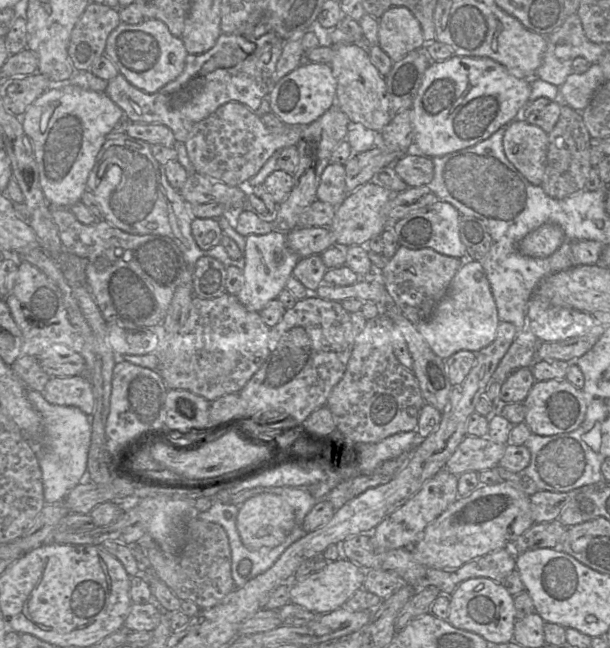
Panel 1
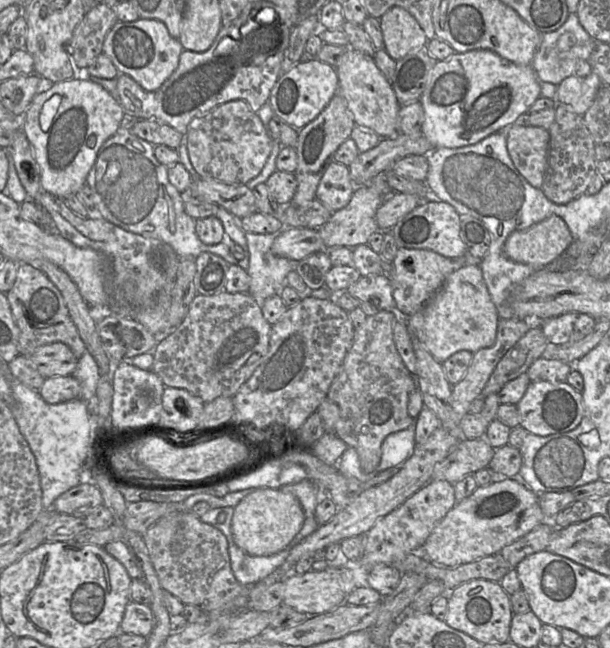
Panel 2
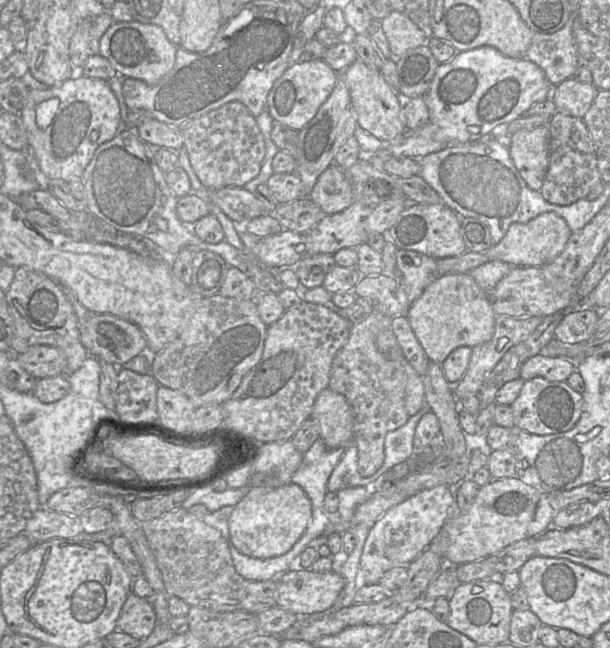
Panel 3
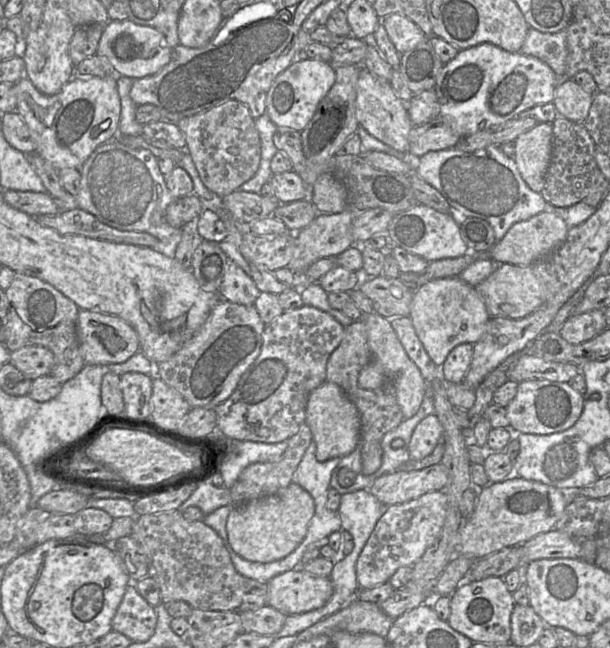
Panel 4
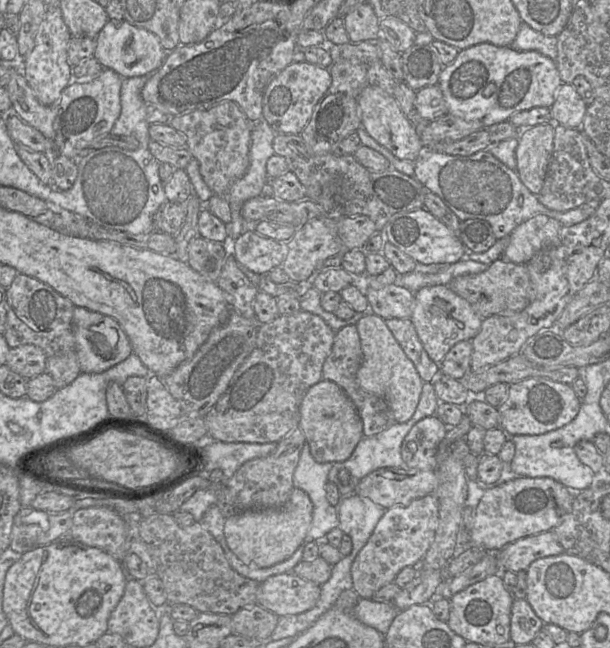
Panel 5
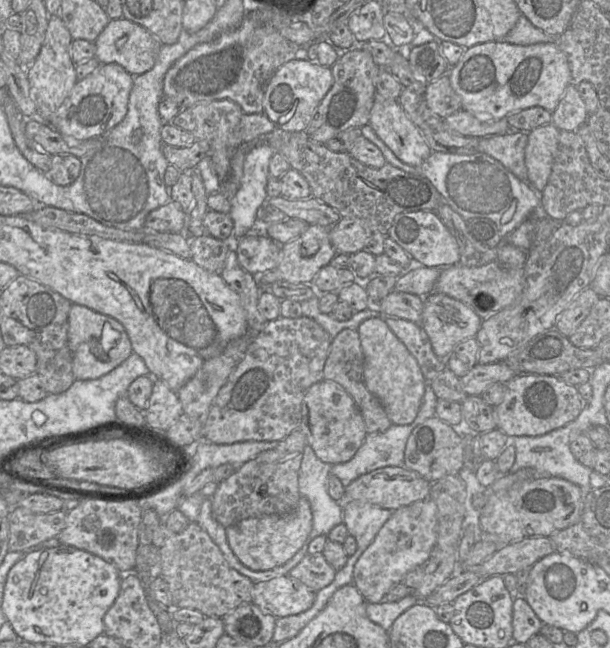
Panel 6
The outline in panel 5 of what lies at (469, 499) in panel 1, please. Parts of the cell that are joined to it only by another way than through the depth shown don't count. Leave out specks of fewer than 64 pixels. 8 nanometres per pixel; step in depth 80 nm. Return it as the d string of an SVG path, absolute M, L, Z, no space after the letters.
M511 474L485 490L470 531L471 544L487 553L497 553L508 544L531 535L553 530L571 512L572 490L547 477L518 477Z

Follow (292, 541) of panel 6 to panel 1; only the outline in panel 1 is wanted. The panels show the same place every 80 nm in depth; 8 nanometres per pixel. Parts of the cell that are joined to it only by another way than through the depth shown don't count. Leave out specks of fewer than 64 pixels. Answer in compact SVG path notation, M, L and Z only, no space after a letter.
M261 493L246 500L236 518L243 545L250 550L280 545L295 526L291 506L280 496Z

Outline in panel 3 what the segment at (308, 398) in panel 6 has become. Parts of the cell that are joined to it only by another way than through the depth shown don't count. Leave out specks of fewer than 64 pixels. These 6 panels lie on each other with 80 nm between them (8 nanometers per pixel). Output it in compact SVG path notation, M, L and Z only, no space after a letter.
M329 387L322 390L313 406L312 416L320 427L320 439L329 449L353 443L354 414L345 396Z

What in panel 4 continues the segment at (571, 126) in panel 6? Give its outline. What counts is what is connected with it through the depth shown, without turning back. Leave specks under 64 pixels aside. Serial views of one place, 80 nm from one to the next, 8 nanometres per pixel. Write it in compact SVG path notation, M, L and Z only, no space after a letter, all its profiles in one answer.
M560 79L553 104L558 113L574 122L584 123L594 95L586 92L574 79Z

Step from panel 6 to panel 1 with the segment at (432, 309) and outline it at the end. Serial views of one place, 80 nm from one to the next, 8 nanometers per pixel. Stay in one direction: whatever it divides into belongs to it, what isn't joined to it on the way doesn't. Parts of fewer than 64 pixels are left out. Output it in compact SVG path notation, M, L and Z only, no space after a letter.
M466 259L430 317L415 325L433 352L446 360L460 350L476 353L488 346L496 337L499 322L497 307L481 261Z

